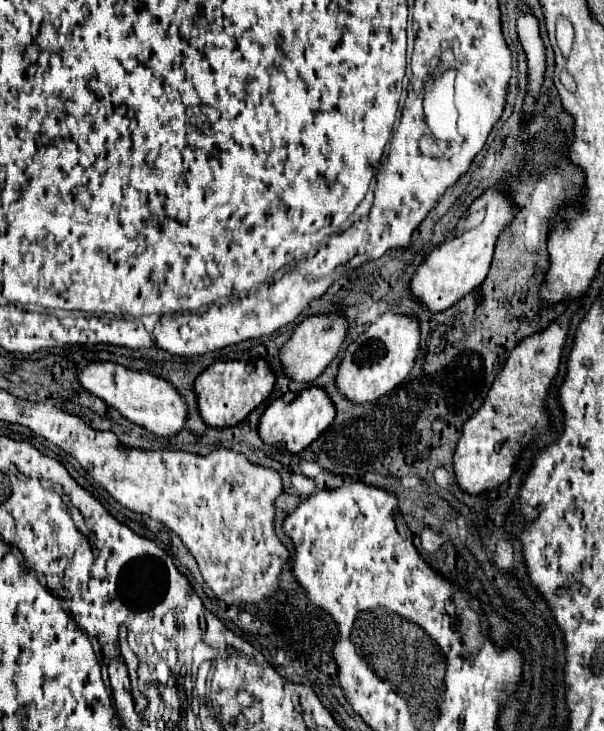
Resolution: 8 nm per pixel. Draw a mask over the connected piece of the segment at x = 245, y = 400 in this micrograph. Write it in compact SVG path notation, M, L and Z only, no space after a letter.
M254 358L246 362L216 362L196 378L196 394L200 402L200 414L206 424L214 428L226 428L240 424L254 408L268 400L276 386L276 374L266 358Z

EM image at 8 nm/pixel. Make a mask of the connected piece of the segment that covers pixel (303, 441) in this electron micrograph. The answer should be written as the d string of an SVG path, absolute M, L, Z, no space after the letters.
M310 386L298 394L284 394L282 398L270 402L270 406L260 418L258 432L266 444L274 444L274 446L284 444L288 452L298 454L310 442L314 442L324 430L328 430L334 418L336 418L336 404L332 402L330 394L320 386Z

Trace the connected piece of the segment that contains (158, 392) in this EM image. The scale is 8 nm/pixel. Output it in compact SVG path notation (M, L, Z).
M94 362L86 370L82 370L78 380L88 392L96 394L106 404L114 406L122 416L126 416L134 424L144 426L156 436L176 436L188 422L188 404L184 396L174 388L172 382L150 372L130 370L116 362Z

